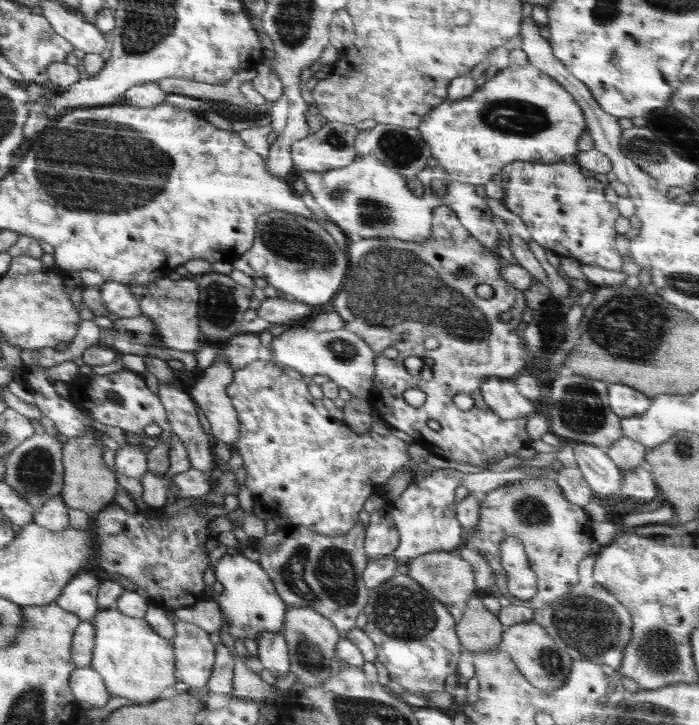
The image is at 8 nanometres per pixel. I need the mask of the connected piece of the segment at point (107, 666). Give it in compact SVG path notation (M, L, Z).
M100 609L91 623L95 628L94 648L90 666L100 674L114 696L150 704L162 698L167 686L178 681L173 645L160 636L144 618L122 614L118 609Z

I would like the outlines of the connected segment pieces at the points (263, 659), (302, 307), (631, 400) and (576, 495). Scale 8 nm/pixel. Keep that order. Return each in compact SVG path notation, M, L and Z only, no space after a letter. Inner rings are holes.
M264 631L255 640L258 644L257 655L264 668L267 668L276 678L283 677L285 672L291 670L290 653L282 633Z
M267 298L261 302L257 310L257 316L274 322L273 327L278 329L282 322L286 320L296 320L296 318L310 318L312 316L312 306L304 302L288 302L284 298Z
M608 384L608 406L621 419L646 413L650 400L626 384Z
M576 468L560 469L555 480L562 489L562 494L572 503L581 507L593 504L596 498L590 485L584 480L581 470Z

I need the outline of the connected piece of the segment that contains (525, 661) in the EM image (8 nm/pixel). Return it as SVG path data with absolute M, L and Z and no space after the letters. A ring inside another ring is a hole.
M533 620L513 624L502 635L500 648L512 658L517 669L524 678L541 691L551 691L560 688L566 682L573 660L569 654L560 648L556 641L544 630L544 627Z

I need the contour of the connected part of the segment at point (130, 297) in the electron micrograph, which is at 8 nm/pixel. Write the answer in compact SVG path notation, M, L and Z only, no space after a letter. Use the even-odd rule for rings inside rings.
M106 281L99 289L104 306L112 314L118 314L122 318L132 318L141 315L138 301L126 284Z

